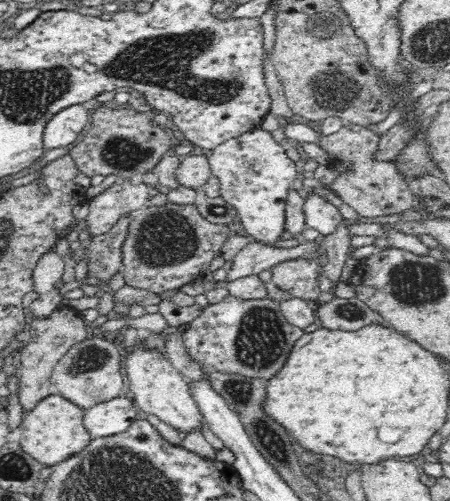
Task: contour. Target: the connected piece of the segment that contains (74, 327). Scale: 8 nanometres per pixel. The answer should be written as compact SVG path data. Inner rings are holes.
M65 306L64 308L55 309L48 317L37 317L31 322L30 340L21 349L21 366L17 369L19 378L17 383L18 398L24 412L31 410L47 395L58 393L58 389L51 382L55 365L63 358L63 355L71 348L72 344L89 337L89 323L81 317L79 312L79 310Z

